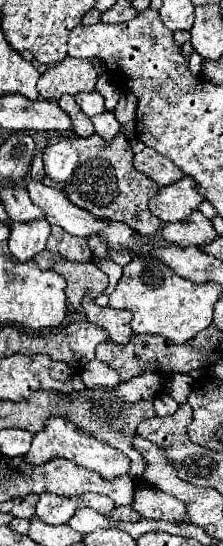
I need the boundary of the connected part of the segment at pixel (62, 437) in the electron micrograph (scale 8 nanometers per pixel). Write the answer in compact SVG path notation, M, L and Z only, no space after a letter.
M48 418L42 432L38 432L34 436L32 448L26 454L26 462L28 464L44 464L46 460L52 460L54 456L58 458L68 458L72 462L76 462L82 468L94 470L98 472L102 478L112 480L116 476L122 476L130 470L130 460L126 454L114 450L110 444L102 444L102 440L90 436L90 434L82 434L76 426L72 426L66 418Z

